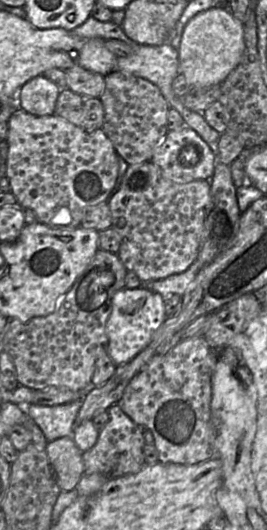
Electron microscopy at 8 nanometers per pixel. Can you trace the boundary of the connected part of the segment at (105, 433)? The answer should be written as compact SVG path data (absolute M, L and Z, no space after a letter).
M119 404L112 405L108 413L109 420L100 431L96 444L90 450L82 452L85 474L99 473L108 480L136 474L146 465L143 452L146 445L143 428L136 424Z

